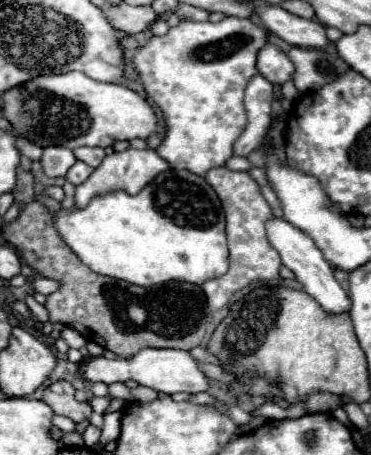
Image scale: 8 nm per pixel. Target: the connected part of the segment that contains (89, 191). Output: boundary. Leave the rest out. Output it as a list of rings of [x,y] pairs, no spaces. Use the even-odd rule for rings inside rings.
[[[127,147],[123,151],[113,151],[103,159],[103,163],[75,189],[75,205],[85,207],[97,193],[107,193],[109,189],[125,189],[127,193],[139,193],[157,173],[169,169],[169,163],[157,155],[153,149],[133,149]]]

